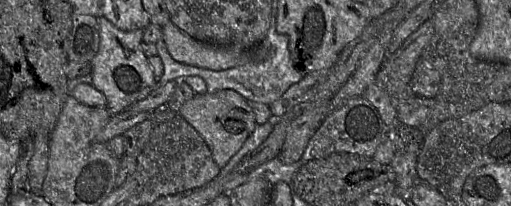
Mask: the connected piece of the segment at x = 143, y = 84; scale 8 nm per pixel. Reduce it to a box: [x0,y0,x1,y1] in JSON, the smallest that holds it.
[91,17,157,114]

